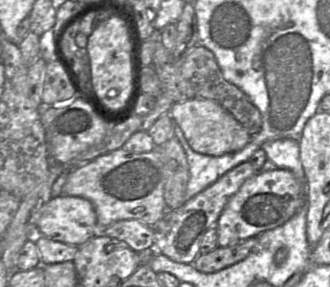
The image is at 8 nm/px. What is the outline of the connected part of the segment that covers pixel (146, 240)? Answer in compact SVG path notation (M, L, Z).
M137 219L116 221L100 229L99 233L126 242L136 252L154 247L155 226L149 226Z

